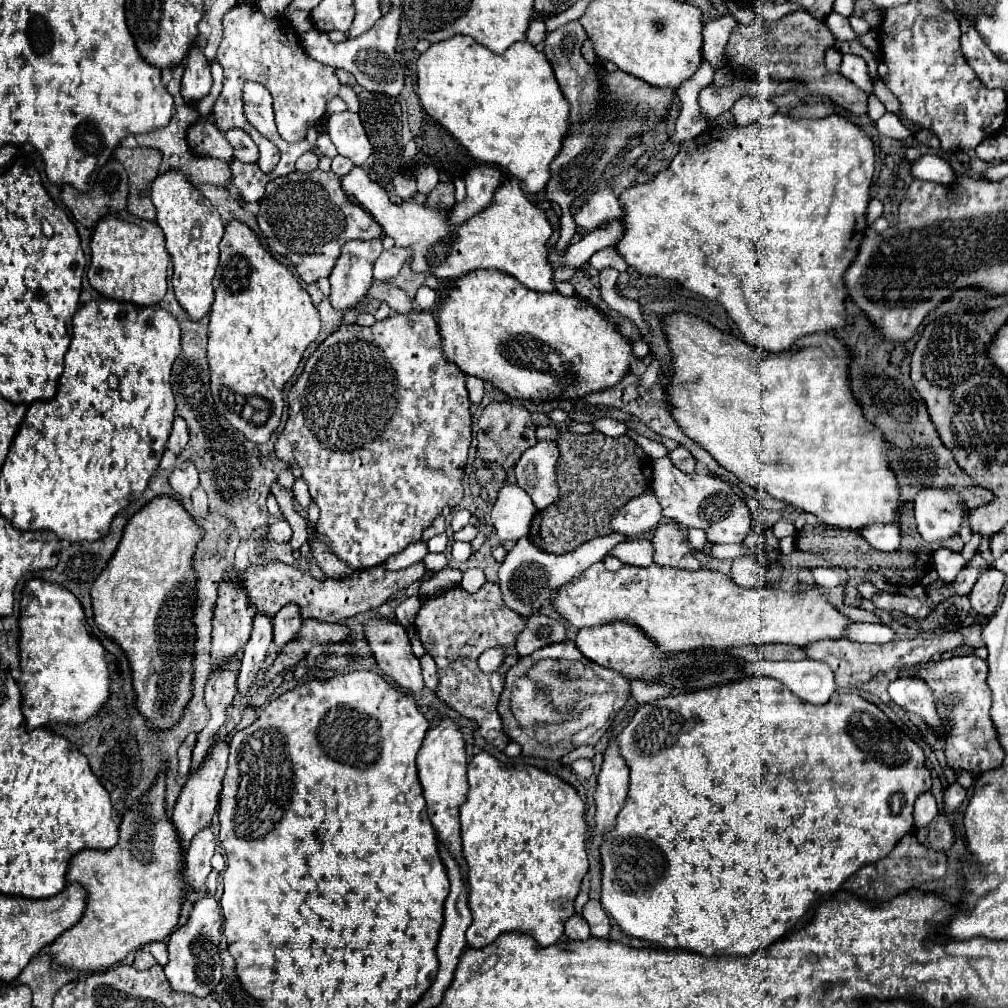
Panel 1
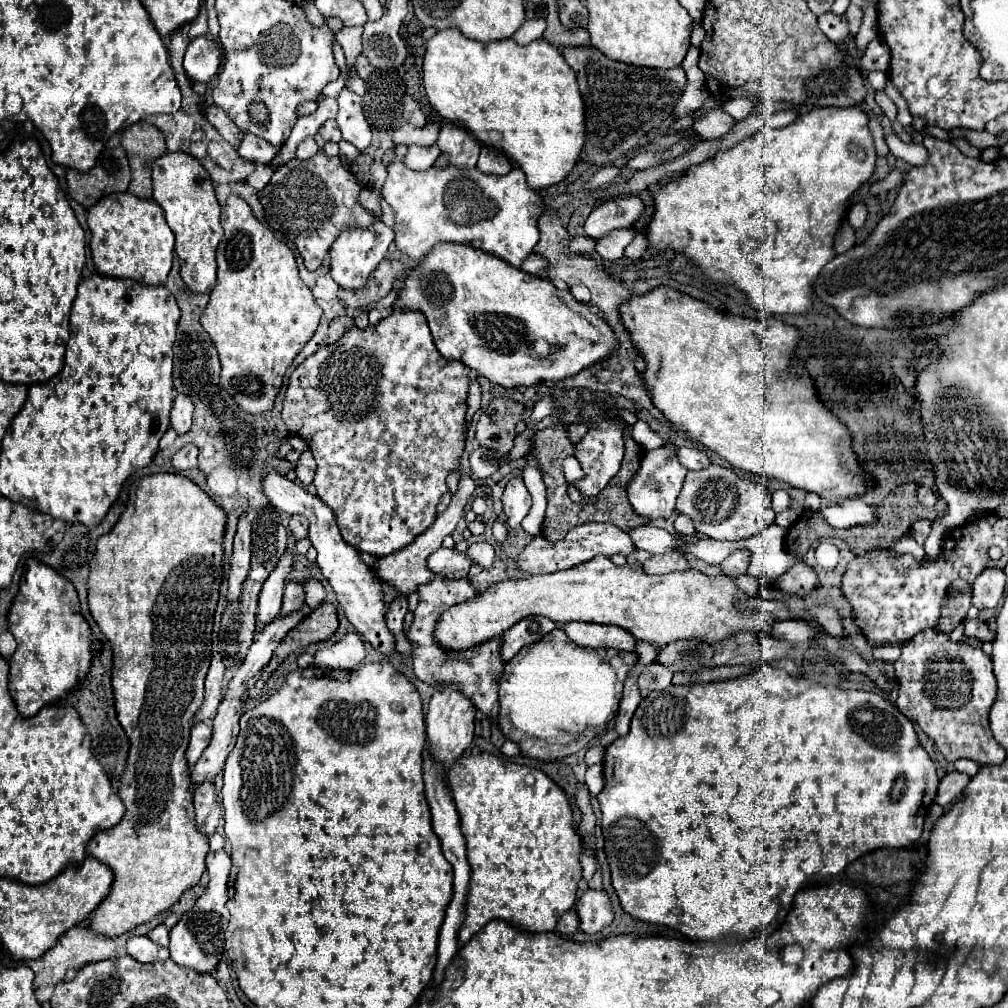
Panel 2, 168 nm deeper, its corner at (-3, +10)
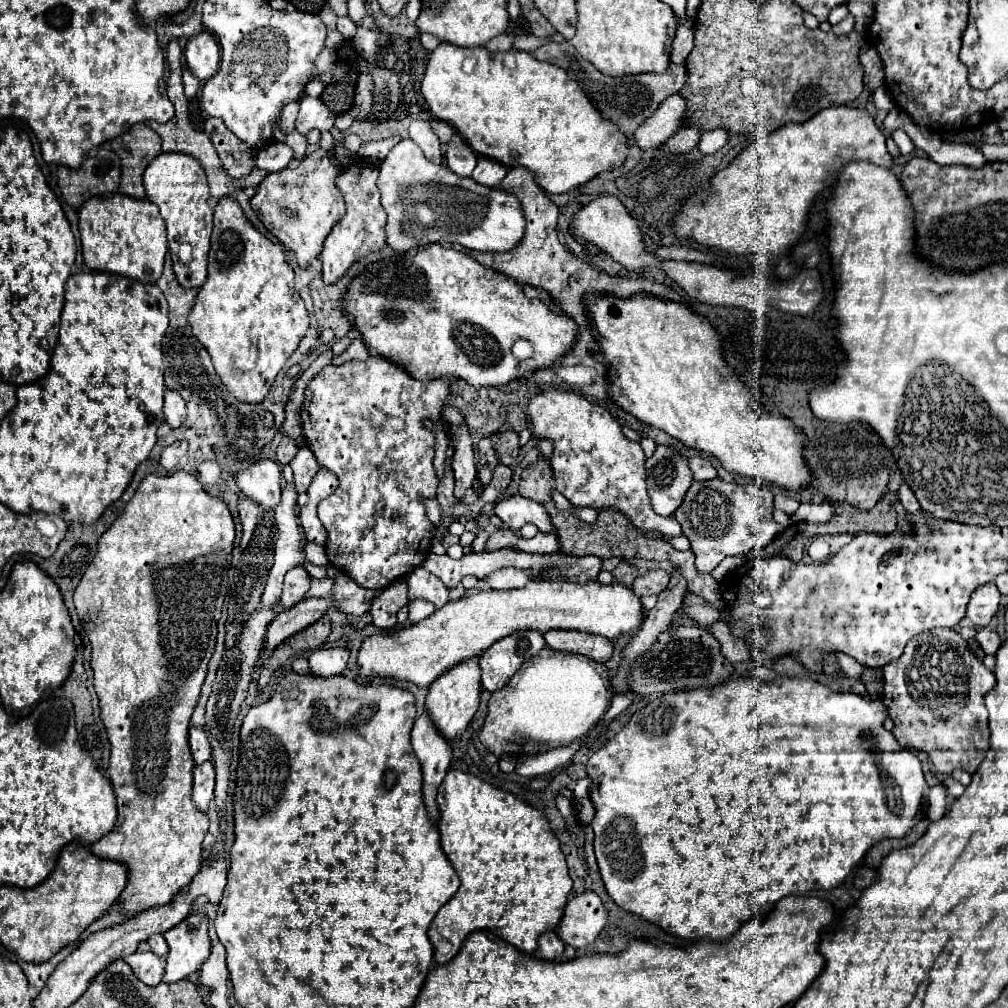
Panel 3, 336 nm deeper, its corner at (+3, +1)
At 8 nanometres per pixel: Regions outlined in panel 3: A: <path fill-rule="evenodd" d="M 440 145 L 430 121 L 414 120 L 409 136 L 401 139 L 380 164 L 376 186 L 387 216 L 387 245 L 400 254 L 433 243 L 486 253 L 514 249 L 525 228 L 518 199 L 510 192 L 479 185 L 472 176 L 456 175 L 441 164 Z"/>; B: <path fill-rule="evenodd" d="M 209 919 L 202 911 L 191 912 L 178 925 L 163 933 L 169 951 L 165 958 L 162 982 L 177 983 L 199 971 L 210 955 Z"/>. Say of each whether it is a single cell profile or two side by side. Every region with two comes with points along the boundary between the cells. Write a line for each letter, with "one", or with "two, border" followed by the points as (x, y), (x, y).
A: two, border (408, 136), (427, 158), (432, 162), (440, 164)
B: one

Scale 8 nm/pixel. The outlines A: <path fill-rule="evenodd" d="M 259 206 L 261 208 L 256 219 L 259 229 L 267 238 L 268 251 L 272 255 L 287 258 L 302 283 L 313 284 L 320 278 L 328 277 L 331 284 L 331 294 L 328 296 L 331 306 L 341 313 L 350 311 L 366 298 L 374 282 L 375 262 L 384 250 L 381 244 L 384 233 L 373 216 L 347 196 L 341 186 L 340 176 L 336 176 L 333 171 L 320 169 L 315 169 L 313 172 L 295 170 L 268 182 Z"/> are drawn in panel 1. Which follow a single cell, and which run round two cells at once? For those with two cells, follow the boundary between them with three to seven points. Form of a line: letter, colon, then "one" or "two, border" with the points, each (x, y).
A: two, border (380, 239), (351, 239), (347, 241), (341, 247), (328, 276)

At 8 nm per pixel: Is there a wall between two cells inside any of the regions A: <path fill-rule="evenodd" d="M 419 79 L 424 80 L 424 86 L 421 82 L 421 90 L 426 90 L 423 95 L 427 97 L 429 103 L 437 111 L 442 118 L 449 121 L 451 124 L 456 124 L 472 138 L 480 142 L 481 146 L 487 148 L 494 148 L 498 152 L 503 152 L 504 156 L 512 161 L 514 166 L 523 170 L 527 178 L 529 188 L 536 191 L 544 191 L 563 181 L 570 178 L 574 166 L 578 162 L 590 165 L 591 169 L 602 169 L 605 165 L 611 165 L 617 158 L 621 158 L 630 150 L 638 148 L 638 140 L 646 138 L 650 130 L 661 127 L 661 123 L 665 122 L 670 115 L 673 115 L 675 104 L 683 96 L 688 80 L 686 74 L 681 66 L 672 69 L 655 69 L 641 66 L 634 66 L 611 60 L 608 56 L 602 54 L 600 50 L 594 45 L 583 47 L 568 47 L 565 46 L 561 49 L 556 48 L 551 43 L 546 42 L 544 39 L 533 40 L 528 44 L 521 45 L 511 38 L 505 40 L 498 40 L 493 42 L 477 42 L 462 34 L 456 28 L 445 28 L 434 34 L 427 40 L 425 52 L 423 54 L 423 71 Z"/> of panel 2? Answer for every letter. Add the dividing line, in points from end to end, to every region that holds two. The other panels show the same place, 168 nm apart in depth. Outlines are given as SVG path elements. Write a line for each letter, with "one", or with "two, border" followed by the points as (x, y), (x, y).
A: two, border (561, 49), (560, 53), (575, 75), (584, 107), (584, 143), (578, 156), (579, 161)

